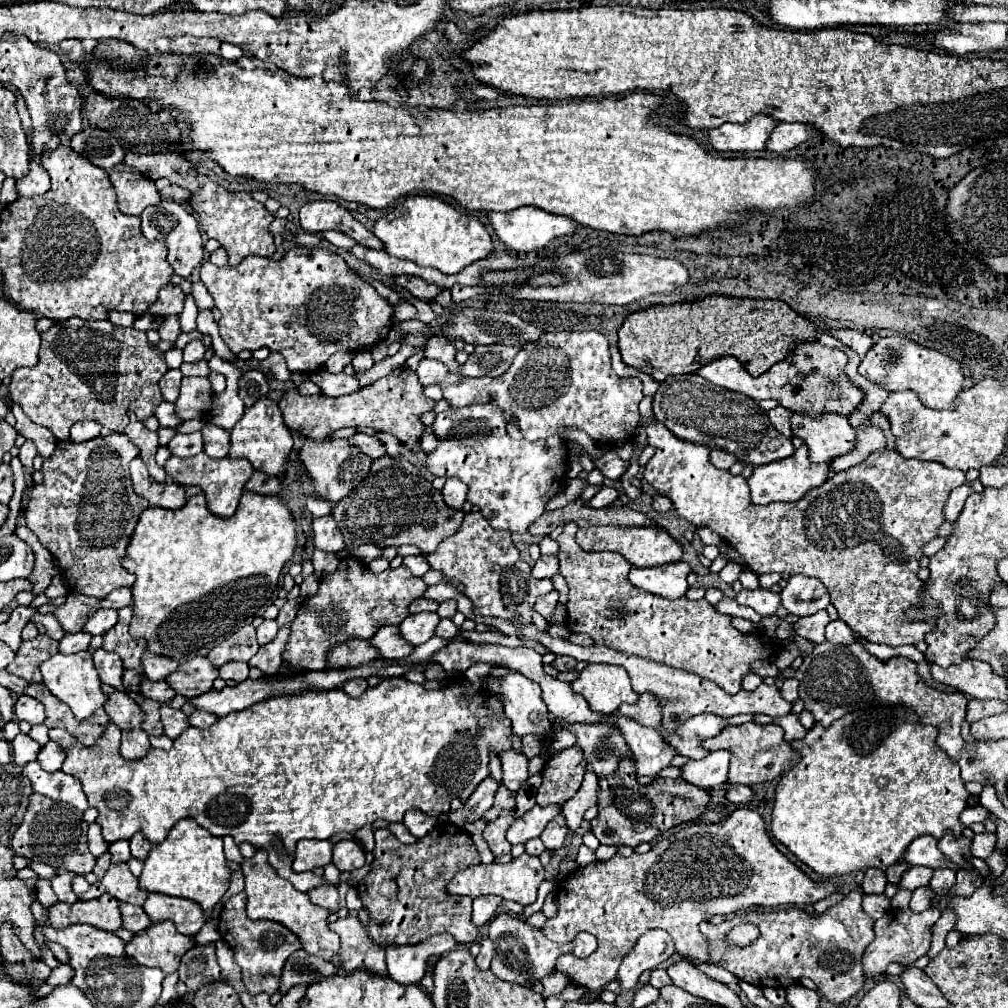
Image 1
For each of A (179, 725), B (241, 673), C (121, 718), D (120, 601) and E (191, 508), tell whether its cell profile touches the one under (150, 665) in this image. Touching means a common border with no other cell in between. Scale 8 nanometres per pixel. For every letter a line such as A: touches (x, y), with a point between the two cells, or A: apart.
A: apart
B: apart
C: apart
D: apart
E: touches (162, 655)

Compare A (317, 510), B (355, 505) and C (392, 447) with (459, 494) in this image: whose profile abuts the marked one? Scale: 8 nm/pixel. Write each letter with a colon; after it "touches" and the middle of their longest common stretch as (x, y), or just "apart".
A: apart
B: touches (446, 504)
C: apart

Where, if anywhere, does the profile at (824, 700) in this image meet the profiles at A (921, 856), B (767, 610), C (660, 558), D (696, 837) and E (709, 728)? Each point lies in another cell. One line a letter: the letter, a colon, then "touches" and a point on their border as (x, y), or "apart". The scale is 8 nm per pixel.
A: apart
B: apart
C: apart
D: apart
E: apart

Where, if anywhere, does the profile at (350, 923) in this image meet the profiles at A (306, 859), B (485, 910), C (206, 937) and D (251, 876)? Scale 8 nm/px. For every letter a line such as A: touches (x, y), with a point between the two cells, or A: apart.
A: apart
B: apart
C: apart
D: touches (338, 936)

